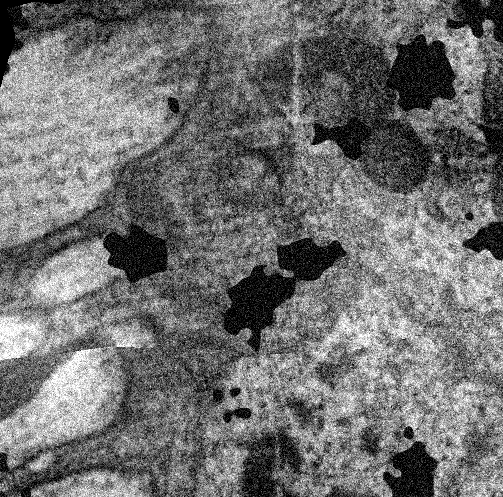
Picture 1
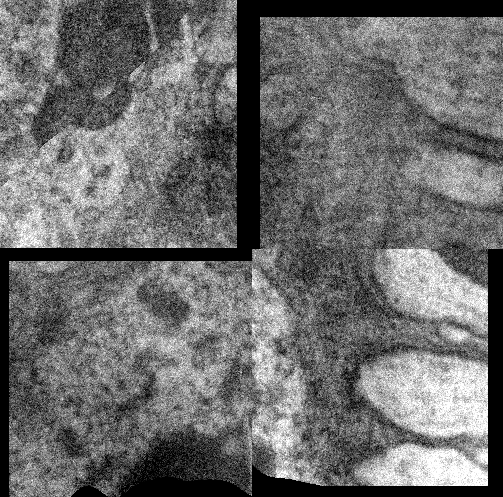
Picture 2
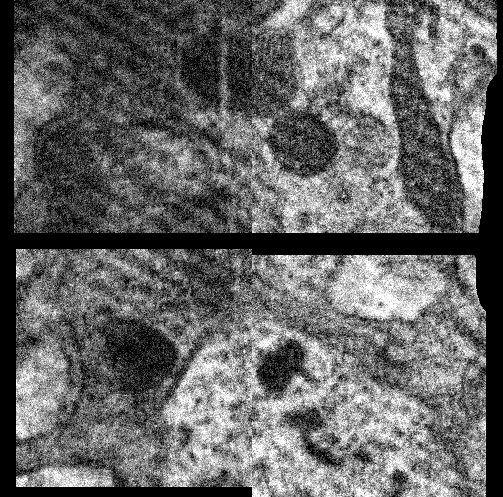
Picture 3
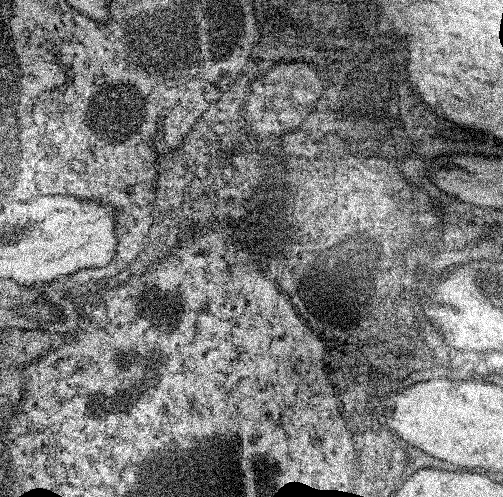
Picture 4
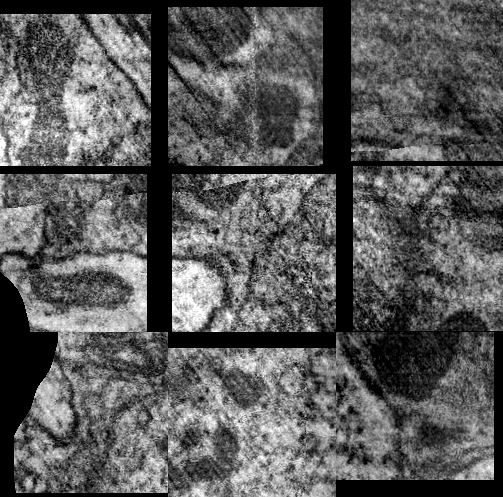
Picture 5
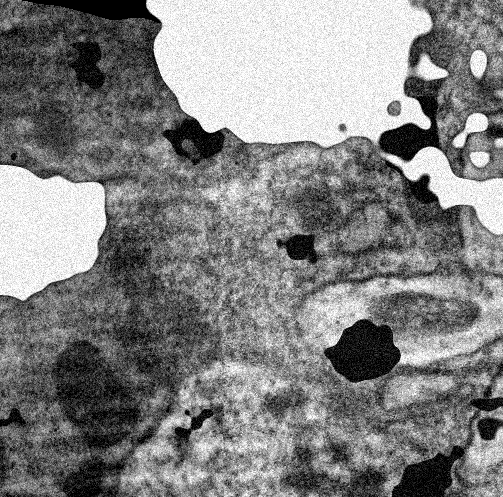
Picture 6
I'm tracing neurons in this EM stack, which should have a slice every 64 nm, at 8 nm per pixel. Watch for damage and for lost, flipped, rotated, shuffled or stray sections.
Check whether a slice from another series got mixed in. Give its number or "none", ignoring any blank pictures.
none

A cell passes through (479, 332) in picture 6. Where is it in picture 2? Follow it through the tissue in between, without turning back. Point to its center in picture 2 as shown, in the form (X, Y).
(32, 234)

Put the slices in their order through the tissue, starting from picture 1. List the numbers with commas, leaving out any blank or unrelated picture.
1, 2, 3, 4, 5, 6

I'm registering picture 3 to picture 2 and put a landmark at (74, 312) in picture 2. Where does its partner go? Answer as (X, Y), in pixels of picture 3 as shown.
(370, 358)

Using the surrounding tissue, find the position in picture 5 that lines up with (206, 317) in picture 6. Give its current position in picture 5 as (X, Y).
(327, 294)

